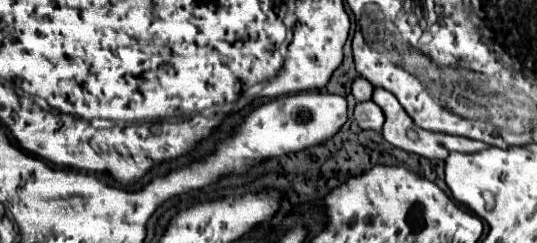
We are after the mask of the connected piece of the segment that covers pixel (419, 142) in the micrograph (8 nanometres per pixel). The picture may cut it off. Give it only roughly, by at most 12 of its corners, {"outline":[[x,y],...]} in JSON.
{"outline":[[374,88],[386,116],[382,134],[396,148],[436,160],[480,152],[484,142],[426,132],[396,96]]}

